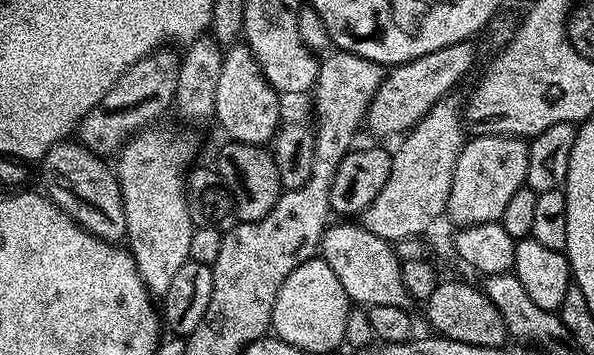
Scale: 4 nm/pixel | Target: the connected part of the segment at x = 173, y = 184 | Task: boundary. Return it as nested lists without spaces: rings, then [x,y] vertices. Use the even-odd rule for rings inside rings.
[[[160,128],[141,130],[133,136],[115,155],[114,171],[120,182],[125,208],[127,249],[138,264],[138,272],[149,292],[154,296],[163,296],[166,288],[170,288],[170,280],[174,280],[178,268],[190,261],[190,240],[194,223],[188,207],[188,171],[194,165],[192,157],[196,154],[196,142],[184,134],[175,134],[172,130],[156,129]]]

